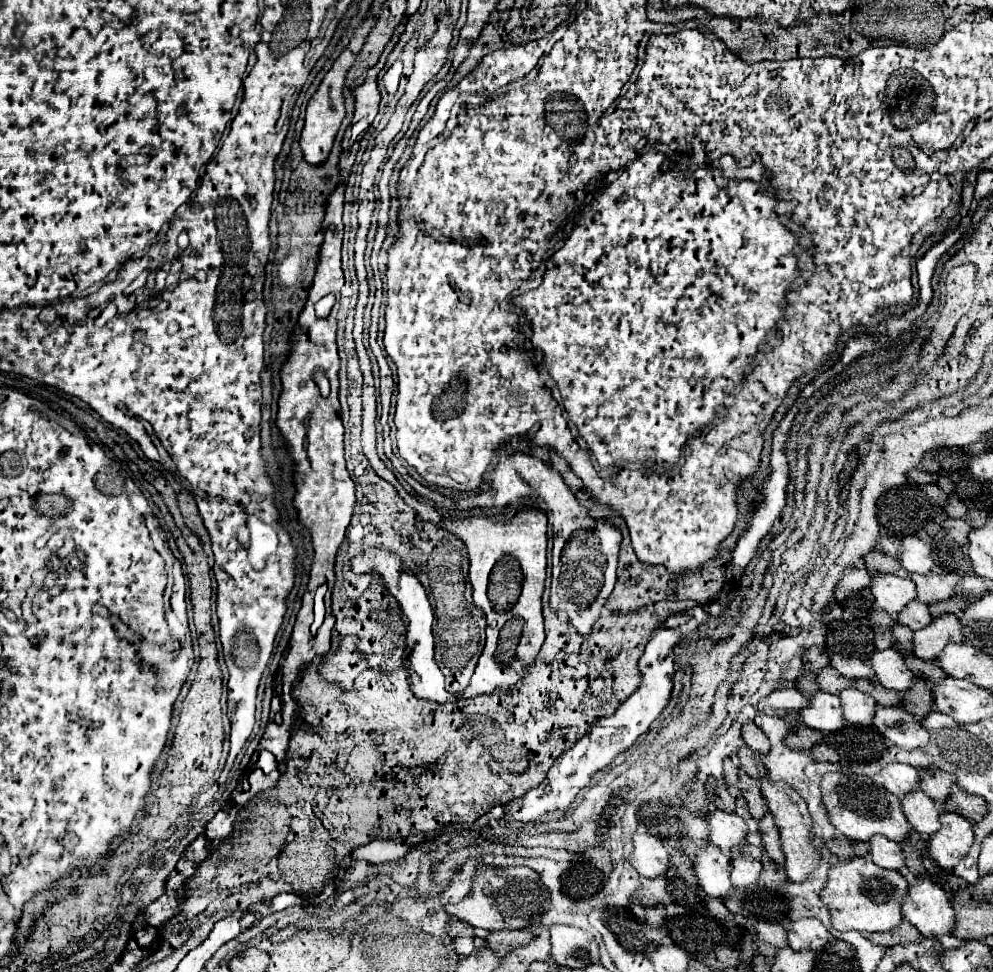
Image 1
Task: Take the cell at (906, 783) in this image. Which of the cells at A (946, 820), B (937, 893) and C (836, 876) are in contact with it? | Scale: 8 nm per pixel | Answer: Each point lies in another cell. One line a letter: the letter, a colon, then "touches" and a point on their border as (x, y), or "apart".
A: apart
B: apart
C: apart

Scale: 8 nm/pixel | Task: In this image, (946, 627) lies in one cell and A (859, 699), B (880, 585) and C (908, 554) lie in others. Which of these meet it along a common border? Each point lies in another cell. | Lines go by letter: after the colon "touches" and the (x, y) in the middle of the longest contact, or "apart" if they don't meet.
A: apart
B: apart
C: apart

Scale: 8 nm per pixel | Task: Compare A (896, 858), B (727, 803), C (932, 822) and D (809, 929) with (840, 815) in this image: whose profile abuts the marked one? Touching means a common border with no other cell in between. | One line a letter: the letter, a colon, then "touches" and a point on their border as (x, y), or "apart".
A: touches (884, 836)
B: apart
C: touches (905, 816)
D: apart

